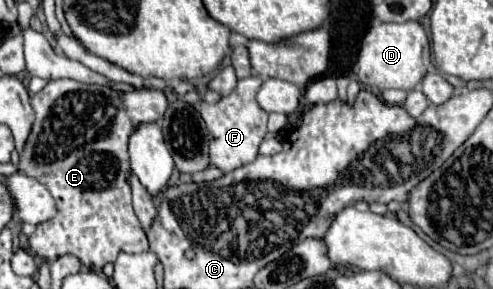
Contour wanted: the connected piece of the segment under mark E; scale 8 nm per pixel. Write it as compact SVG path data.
M73 79L49 81L37 95L31 97L31 107L35 111L35 123L29 139L19 157L17 169L37 181L41 181L53 195L57 203L57 215L45 223L39 223L35 233L29 237L29 253L51 263L61 255L75 255L85 267L101 273L105 263L115 263L121 251L143 253L149 249L147 235L141 229L133 205L129 187L129 135L141 123L155 123L167 109L167 97L163 91L155 89L133 89L117 91L105 85L87 85Z

